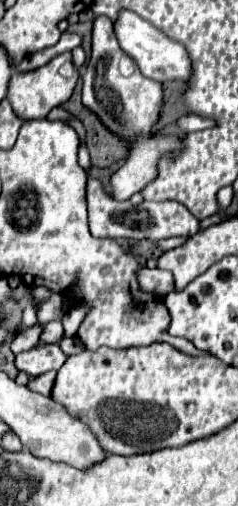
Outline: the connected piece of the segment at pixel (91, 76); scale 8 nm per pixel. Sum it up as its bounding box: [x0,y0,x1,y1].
[83,16,183,200]

